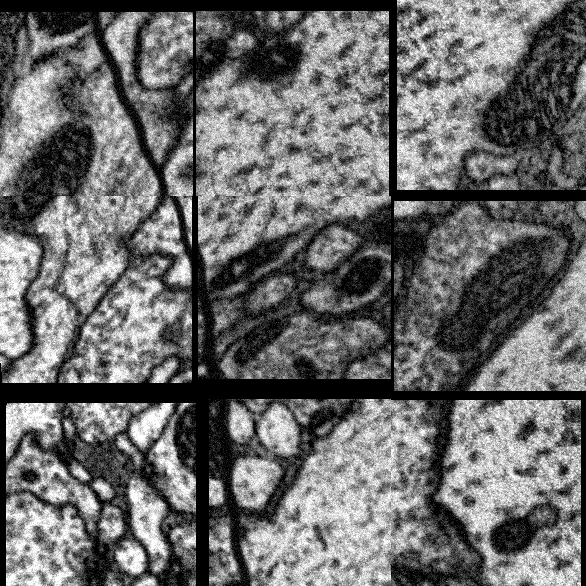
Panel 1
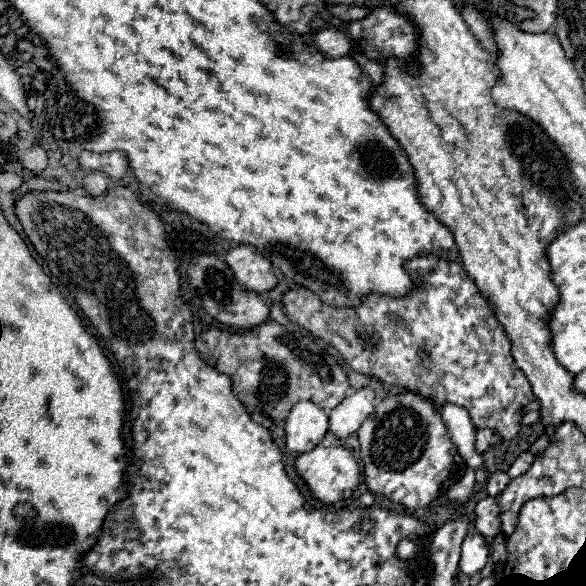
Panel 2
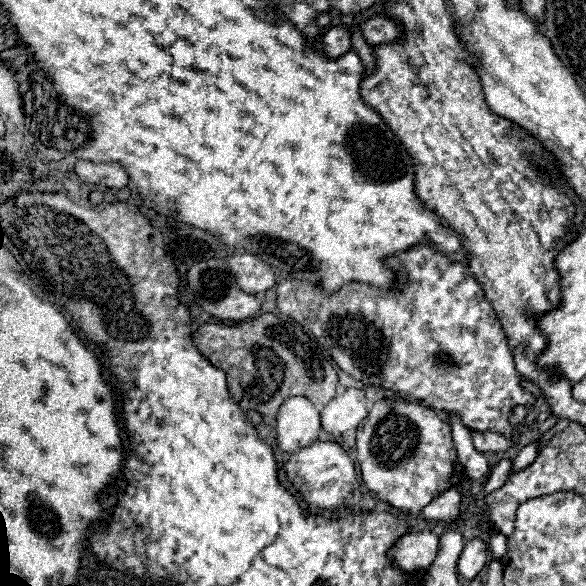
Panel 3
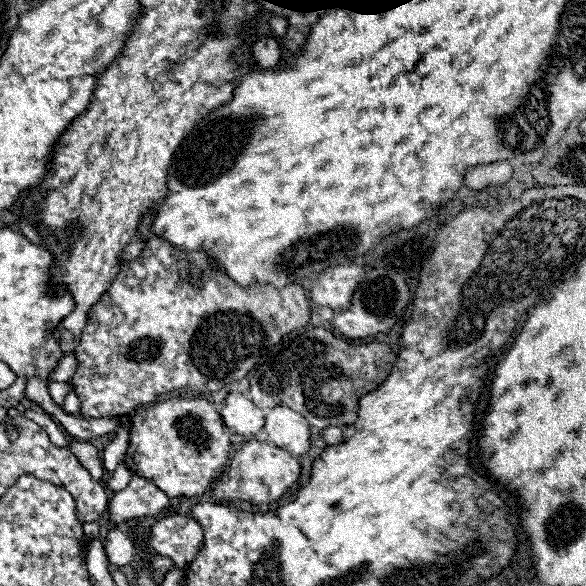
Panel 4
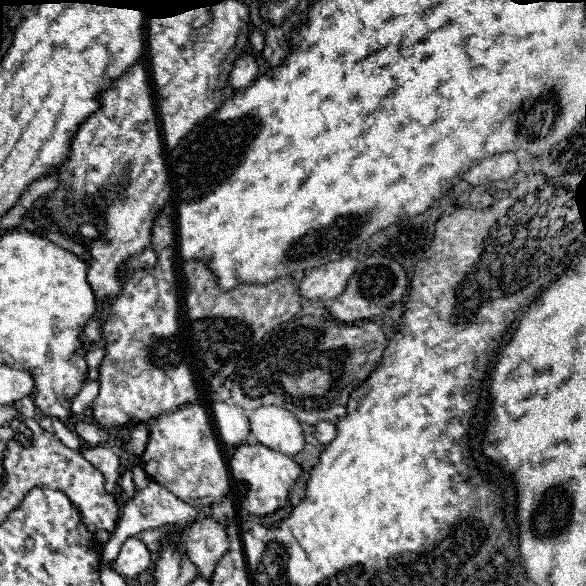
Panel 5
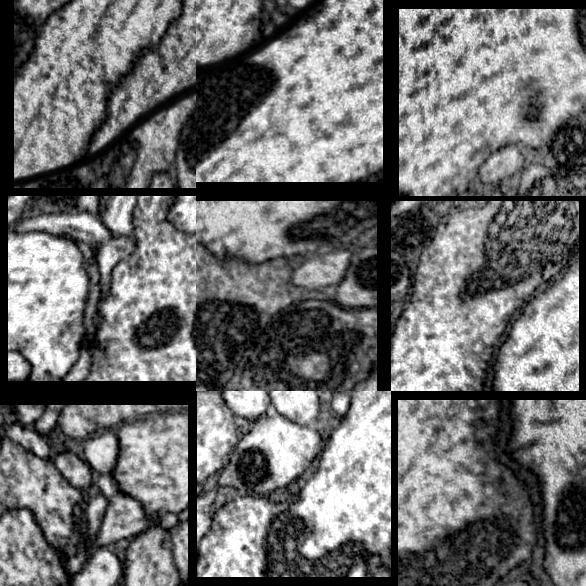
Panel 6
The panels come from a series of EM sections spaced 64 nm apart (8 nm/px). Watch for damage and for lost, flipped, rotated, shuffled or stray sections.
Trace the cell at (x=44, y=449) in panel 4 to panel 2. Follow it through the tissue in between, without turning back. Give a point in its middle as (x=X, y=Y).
(x=568, y=462)

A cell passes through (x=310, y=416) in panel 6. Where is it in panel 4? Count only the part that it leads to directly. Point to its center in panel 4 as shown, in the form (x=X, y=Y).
(x=286, y=428)

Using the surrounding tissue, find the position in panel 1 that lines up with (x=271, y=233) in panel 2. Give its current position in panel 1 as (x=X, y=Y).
(x=308, y=218)

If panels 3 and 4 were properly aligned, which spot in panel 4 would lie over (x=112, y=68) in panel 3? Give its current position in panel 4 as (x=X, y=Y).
(x=468, y=72)

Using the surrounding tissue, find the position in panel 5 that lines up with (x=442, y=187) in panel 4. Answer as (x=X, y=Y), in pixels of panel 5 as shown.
(x=436, y=180)

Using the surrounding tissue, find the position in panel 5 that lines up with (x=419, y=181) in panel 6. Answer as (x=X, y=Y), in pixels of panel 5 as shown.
(x=401, y=186)

